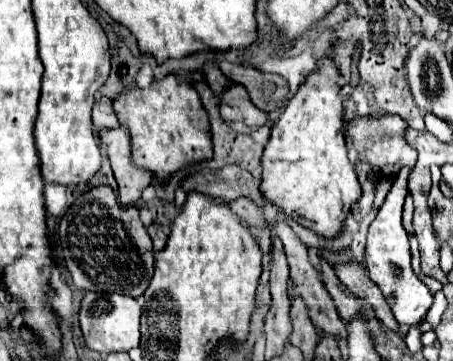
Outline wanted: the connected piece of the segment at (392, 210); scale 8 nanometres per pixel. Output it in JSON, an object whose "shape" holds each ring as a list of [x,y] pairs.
{"shape":[[[405,166],[399,170],[399,174],[393,180],[393,186],[383,202],[383,206],[377,212],[377,218],[371,222],[369,226],[369,234],[367,234],[367,248],[365,248],[365,258],[367,258],[367,272],[369,278],[379,286],[379,290],[383,292],[387,304],[393,310],[393,316],[399,324],[419,324],[421,318],[427,314],[433,296],[429,292],[429,288],[419,280],[419,276],[413,272],[411,268],[411,250],[409,250],[409,240],[407,240],[407,232],[403,228],[401,222],[401,210],[403,210],[403,200],[407,194],[407,178],[411,174],[413,168]]]}

